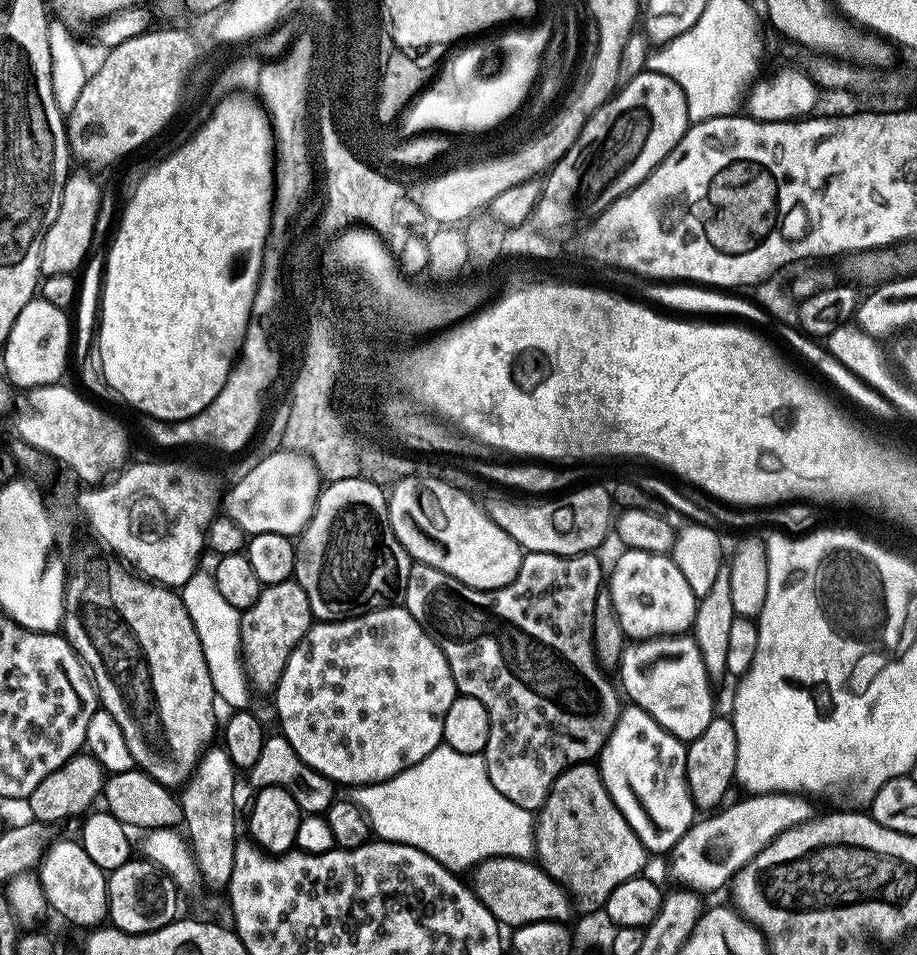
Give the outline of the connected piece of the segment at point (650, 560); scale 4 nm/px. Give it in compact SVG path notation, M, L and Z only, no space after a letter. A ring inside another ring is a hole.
M633 548L621 551L621 553L621 556L612 564L612 572L610 568L610 571L607 573L606 591L610 602L614 606L614 614L624 631L625 637L629 641L635 642L637 640L655 640L658 636L678 636L687 633L691 629L694 618L696 617L698 598L694 594L694 590L690 590L690 582L686 582L686 574L682 574L682 570L678 570L678 566L672 560L671 555L663 552L643 552L642 550L634 550Z

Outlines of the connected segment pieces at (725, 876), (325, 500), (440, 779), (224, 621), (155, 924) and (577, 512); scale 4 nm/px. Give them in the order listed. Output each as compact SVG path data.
M773 794L770 796L743 797L737 804L721 807L709 820L697 819L696 823L678 838L673 846L668 872L679 887L697 894L716 892L727 885L739 868L744 868L772 841L786 830L813 819L813 801L804 794Z
M350 477L348 480L333 480L327 486L321 487L320 497L316 500L316 509L310 518L308 525L300 533L295 541L296 546L296 570L294 579L306 592L306 599L310 602L310 610L317 621L327 622L330 620L348 620L351 616L361 616L363 612L373 612L375 608L387 608L393 603L392 600L404 591L404 583L408 581L408 575L413 566L413 559L406 554L406 550L394 538L394 530L388 521L388 497L385 489L376 485L374 481L361 480L358 477Z
M443 742L430 750L422 762L402 770L402 774L381 784L353 787L351 792L351 802L362 811L368 827L379 839L414 846L449 870L471 869L489 856L516 856L519 860L527 860L536 850L533 813L527 812L522 806L514 806L510 798L494 790L494 782L490 782L483 755L458 754L458 750L450 750L450 746Z
M197 570L184 587L179 589L184 599L190 622L198 632L198 642L202 644L202 654L206 660L206 670L210 672L210 682L217 697L229 704L229 709L244 710L249 707L250 685L244 672L244 662L240 655L240 613L241 609L230 606L216 589L216 577L211 571Z
M133 858L107 873L108 920L111 927L134 935L156 931L177 919L178 889L151 860Z
M573 487L555 498L517 498L512 494L496 494L482 507L494 526L502 526L524 552L541 552L559 556L595 553L614 528L614 505L607 487Z

